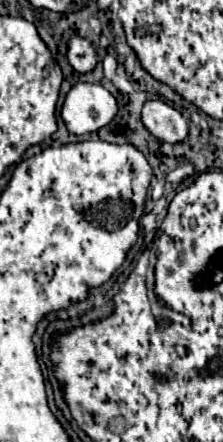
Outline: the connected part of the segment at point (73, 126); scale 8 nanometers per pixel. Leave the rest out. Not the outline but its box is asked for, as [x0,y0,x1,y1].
[62,83,116,135]

